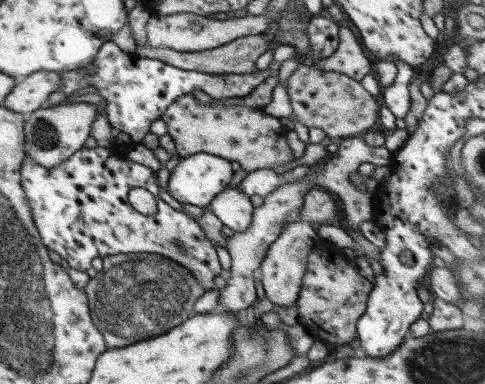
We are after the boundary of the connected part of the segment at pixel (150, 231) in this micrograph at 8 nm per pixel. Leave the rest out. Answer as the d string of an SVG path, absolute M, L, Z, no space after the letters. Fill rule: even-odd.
M116 143L109 147L84 146L54 168L40 166L26 153L21 167L21 184L43 244L67 260L70 267L81 271L88 270L94 258L131 253L158 254L182 264L186 270L190 270L190 274L194 274L193 278L205 292L212 291L215 289L216 276L224 274L215 247L206 238L198 222L190 219L188 214L172 208L160 197L157 174L145 165L132 161L127 156L128 151L124 152L121 147L127 146L118 146ZM133 188L145 188L156 196L156 213L152 216L136 213L129 201L129 192Z

